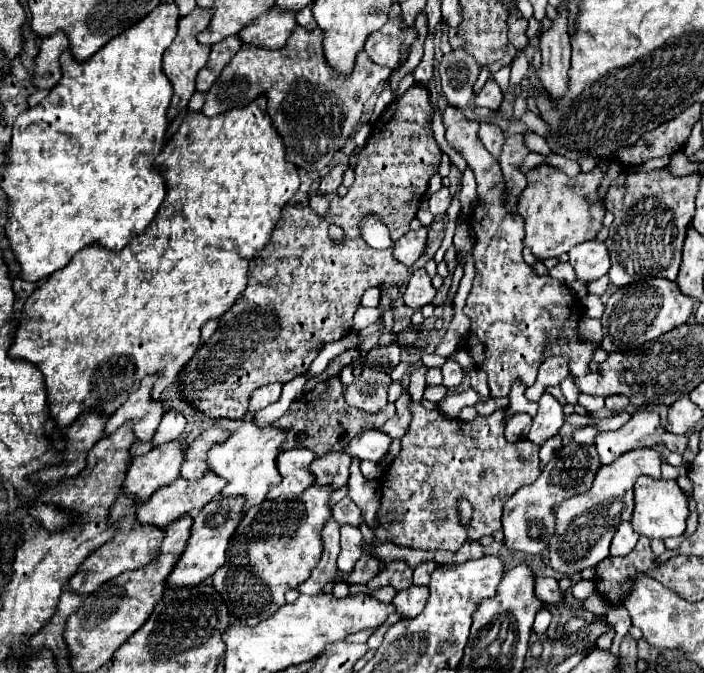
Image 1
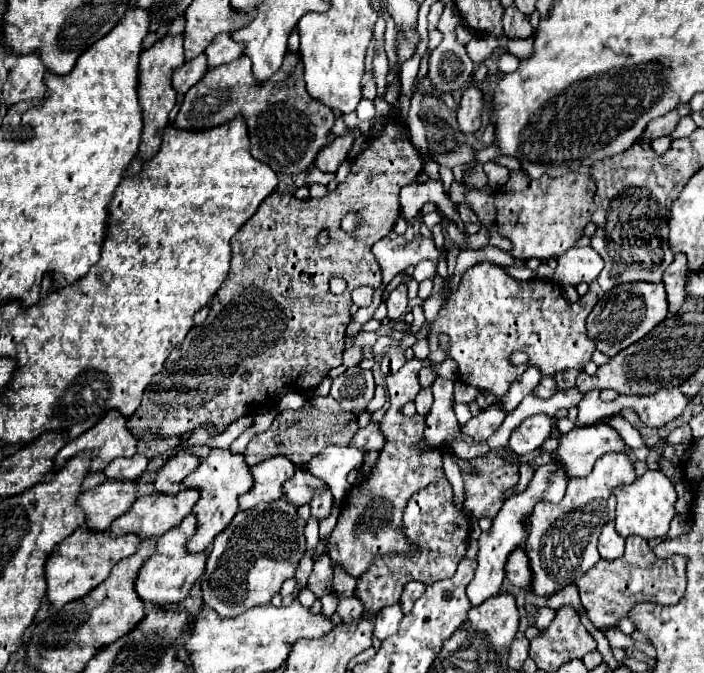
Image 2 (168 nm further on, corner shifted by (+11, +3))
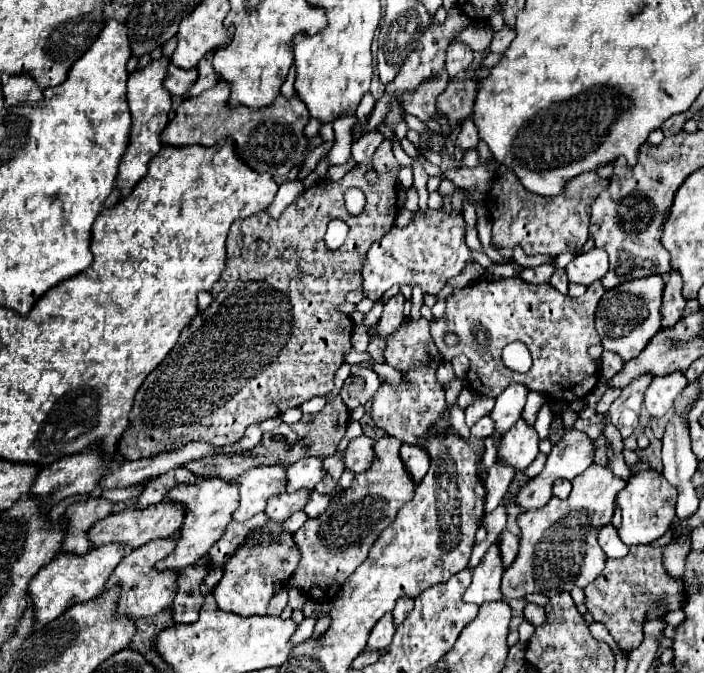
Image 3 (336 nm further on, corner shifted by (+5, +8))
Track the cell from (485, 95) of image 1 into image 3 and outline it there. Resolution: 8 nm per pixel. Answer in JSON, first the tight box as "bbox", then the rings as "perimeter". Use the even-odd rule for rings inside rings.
{"bbox":[456,117,478,163],"perimeter":[[[466,117],[466,121],[462,121],[462,129],[458,133],[458,139],[456,139],[456,163],[462,159],[462,153],[466,149],[474,149],[478,145],[478,129],[474,125],[474,119],[472,117]]]}

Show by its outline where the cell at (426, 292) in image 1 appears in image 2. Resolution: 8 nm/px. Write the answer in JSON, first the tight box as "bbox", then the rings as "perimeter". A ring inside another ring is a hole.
{"bbox":[386,284,408,322],"perimeter":[[[400,284],[398,288],[392,290],[390,298],[386,300],[388,306],[388,320],[396,322],[402,318],[402,314],[408,310],[408,296],[406,296],[406,286]]]}

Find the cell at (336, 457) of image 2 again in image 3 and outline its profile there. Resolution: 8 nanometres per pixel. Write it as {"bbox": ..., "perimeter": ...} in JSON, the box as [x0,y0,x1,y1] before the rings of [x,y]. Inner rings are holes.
{"bbox":[288,457,328,491],"perimeter":[[[306,457],[288,467],[288,491],[296,489],[314,489],[328,471],[322,465],[322,457]]]}

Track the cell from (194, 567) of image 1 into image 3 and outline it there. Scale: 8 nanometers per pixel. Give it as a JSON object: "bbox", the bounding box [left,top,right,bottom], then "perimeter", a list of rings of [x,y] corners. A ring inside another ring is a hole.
{"bbox":[106,537,178,619],"perimeter":[[[166,537],[166,541],[150,541],[150,545],[142,545],[142,549],[132,549],[126,553],[106,583],[106,589],[114,583],[122,585],[118,613],[138,619],[156,615],[158,611],[170,607],[170,601],[174,601],[174,581],[178,581],[178,573],[158,573],[158,569],[154,569],[162,557],[170,555],[170,549],[174,549],[174,537]]]}

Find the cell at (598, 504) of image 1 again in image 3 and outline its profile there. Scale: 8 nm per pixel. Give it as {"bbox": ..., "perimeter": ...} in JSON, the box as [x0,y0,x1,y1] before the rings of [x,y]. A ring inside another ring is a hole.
{"bbox":[502,463,626,599],"perimeter":[[[594,463],[586,473],[578,475],[572,481],[572,493],[566,499],[558,499],[552,497],[542,509],[530,509],[524,511],[518,517],[518,525],[522,529],[522,537],[520,537],[520,551],[516,561],[504,571],[502,577],[502,593],[504,599],[518,599],[518,597],[526,597],[530,593],[542,593],[542,595],[554,595],[560,591],[572,591],[572,587],[586,587],[588,583],[592,583],[604,569],[604,561],[606,555],[602,553],[602,547],[598,545],[598,529],[602,529],[606,523],[612,521],[614,509],[616,509],[616,493],[624,487],[626,483],[618,477],[614,477],[614,473],[610,473],[610,469],[606,465],[598,465]]]}

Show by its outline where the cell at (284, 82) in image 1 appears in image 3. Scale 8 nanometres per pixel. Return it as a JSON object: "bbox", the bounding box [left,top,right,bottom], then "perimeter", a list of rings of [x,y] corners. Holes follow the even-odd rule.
{"bbox":[162,81,310,177],"perimeter":[[[218,81],[214,87],[202,91],[198,97],[184,99],[176,109],[176,117],[162,131],[162,143],[168,145],[216,145],[218,141],[230,137],[236,143],[238,155],[258,173],[270,173],[274,177],[286,177],[294,167],[300,167],[310,151],[310,139],[304,135],[304,127],[310,121],[310,111],[302,105],[298,95],[286,99],[278,95],[270,109],[226,109],[226,97],[230,95],[230,85]]]}

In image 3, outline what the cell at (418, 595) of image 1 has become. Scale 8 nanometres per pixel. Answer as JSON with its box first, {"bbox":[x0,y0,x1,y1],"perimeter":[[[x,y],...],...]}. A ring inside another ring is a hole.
{"bbox":[368,613,394,651],"perimeter":[[[386,613],[386,617],[382,617],[382,621],[378,621],[378,625],[372,629],[370,639],[368,639],[368,651],[378,651],[378,649],[386,649],[392,641],[394,635],[394,617],[392,613]]]}

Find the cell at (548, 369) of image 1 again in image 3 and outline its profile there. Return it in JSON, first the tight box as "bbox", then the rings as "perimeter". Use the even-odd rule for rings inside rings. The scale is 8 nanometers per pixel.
{"bbox":[490,383,528,433],"perimeter":[[[514,383],[514,385],[508,385],[496,397],[496,407],[492,409],[490,417],[494,419],[498,433],[506,433],[522,417],[522,409],[526,405],[526,395],[528,395],[526,385]]]}

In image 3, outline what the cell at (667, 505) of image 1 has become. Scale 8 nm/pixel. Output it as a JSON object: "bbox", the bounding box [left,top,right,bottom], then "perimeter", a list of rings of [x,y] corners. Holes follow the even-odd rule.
{"bbox":[616,471,678,545],"perimeter":[[[642,471],[630,477],[628,485],[618,493],[616,503],[622,511],[622,525],[618,529],[620,539],[626,545],[640,545],[640,543],[652,543],[660,539],[674,519],[674,501],[678,497],[678,491],[674,485],[670,485],[662,473],[658,471]]]}

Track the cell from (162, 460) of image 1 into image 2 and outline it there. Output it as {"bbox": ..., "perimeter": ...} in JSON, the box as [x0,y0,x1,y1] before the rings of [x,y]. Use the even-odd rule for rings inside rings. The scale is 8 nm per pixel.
{"bbox":[78,480,136,532],"perimeter":[[[106,480],[100,486],[82,492],[78,506],[86,516],[84,526],[92,532],[108,530],[112,520],[130,510],[136,500],[136,490],[136,480]]]}

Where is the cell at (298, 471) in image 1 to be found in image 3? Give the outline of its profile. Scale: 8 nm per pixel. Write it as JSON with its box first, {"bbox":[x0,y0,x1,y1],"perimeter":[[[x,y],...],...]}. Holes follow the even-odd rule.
{"bbox":[234,465,286,521],"perimeter":[[[260,465],[236,479],[240,487],[240,507],[234,511],[234,521],[246,521],[266,509],[272,495],[286,491],[286,467]]]}

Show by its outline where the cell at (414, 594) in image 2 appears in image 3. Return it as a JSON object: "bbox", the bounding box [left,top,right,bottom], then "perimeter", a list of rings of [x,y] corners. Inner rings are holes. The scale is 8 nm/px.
{"bbox":[392,597,414,625],"perimeter":[[[410,597],[398,599],[398,603],[396,603],[394,611],[392,611],[392,615],[394,615],[394,625],[400,625],[412,609],[414,609],[414,599],[410,599]]]}

